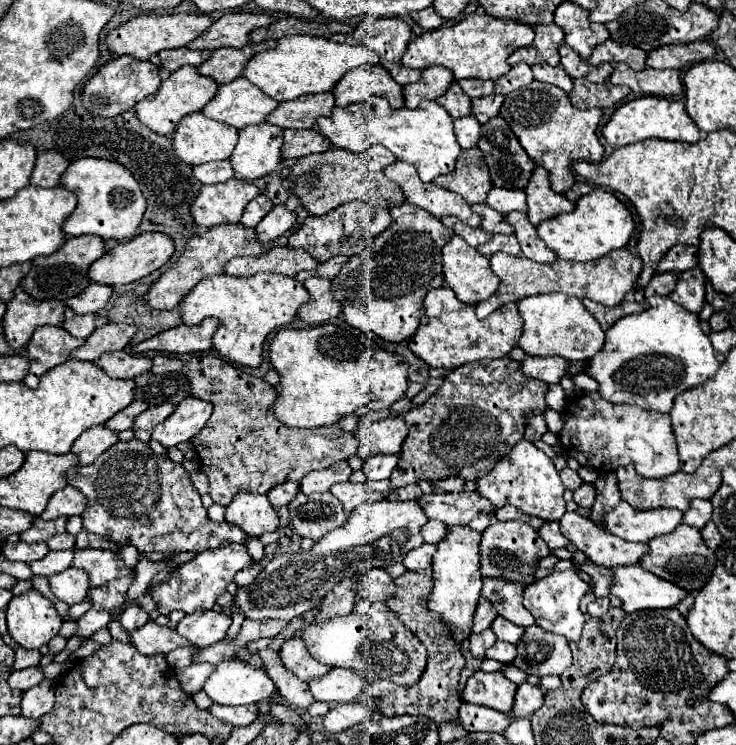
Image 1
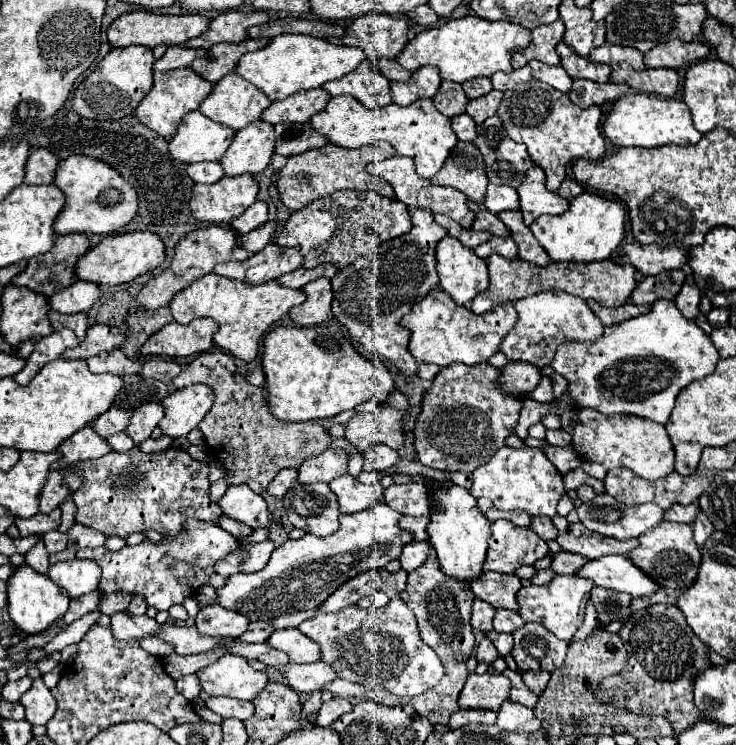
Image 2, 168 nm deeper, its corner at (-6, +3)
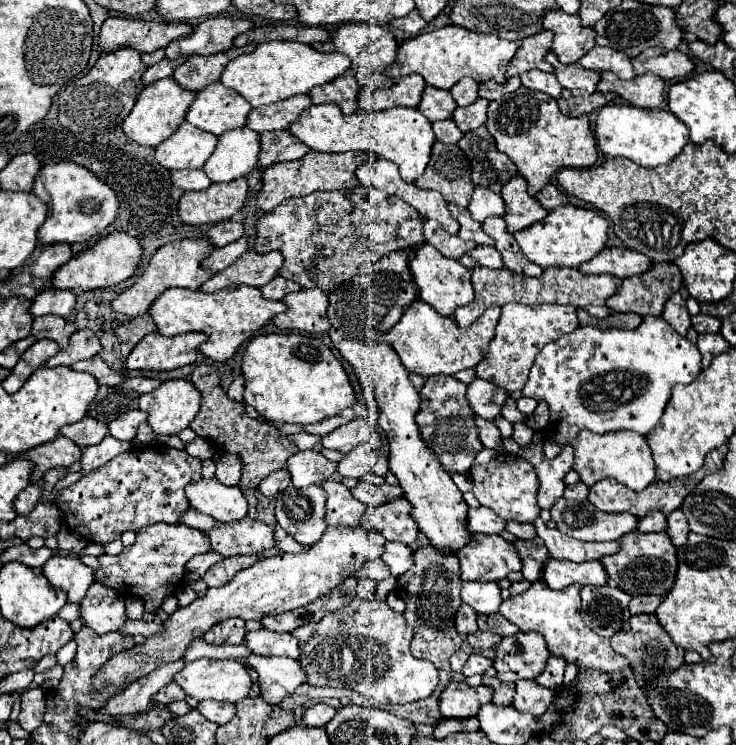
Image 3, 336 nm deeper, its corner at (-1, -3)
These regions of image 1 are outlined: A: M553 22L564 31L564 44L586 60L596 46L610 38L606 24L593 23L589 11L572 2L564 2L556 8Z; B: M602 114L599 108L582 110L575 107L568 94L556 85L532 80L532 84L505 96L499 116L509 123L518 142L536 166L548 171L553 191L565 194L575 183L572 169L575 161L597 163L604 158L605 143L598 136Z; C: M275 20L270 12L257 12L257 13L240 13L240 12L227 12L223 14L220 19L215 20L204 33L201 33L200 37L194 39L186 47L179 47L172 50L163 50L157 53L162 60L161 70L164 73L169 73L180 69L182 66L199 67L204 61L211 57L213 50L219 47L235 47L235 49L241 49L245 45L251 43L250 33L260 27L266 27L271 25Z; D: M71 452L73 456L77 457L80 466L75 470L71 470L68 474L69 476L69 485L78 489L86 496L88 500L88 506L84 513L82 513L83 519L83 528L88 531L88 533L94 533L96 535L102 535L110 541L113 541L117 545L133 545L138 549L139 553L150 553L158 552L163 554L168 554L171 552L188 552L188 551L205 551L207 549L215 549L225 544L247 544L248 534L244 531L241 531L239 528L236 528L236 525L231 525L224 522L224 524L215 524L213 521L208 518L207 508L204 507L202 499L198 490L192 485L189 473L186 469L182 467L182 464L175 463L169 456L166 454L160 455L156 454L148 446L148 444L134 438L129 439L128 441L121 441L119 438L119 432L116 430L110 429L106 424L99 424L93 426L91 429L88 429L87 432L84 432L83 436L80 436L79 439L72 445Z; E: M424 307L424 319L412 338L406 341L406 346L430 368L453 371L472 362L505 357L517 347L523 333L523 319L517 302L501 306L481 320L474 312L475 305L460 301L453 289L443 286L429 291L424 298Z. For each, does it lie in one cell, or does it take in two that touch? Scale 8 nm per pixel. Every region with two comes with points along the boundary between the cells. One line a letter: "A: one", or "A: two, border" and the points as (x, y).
A: one
B: one
C: two, border (187, 45), (192, 49), (212, 50)
D: two, border (120, 441), (118, 440), (112, 444), (90, 464), (80, 466)
E: one

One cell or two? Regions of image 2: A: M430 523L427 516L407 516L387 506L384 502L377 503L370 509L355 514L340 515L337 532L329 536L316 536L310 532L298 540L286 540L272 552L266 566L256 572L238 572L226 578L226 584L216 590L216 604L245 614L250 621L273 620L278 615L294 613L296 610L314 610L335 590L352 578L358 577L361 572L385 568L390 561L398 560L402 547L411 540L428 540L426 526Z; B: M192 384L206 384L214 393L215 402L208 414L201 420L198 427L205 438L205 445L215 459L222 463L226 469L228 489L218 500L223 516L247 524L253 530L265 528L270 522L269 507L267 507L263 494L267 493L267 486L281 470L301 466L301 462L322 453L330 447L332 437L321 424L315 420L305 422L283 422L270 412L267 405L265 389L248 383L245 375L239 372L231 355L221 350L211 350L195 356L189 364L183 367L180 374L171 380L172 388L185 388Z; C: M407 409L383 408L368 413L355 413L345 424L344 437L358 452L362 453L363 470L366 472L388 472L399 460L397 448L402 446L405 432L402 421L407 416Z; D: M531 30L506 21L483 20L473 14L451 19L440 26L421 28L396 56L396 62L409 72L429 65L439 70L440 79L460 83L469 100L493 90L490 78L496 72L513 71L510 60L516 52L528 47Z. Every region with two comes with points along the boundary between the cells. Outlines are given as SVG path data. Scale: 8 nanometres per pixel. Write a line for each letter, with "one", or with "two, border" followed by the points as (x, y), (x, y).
A: two, border (402, 514), (397, 524), (413, 538)
B: two, border (228, 485), (231, 483), (245, 483), (253, 491), (262, 495)
C: two, border (395, 449), (381, 442), (376, 442), (362, 453)
D: two, border (489, 78), (478, 76), (461, 84)

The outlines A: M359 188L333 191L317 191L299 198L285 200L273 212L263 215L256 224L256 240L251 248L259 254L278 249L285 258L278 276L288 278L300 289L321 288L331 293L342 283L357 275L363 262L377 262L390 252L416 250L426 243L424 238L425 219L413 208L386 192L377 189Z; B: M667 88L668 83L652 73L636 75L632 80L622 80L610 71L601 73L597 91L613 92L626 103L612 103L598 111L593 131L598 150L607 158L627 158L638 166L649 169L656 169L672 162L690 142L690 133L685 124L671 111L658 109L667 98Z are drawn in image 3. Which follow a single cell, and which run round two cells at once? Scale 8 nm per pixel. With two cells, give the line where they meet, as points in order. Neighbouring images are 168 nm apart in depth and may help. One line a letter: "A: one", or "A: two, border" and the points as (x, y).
A: one
B: two, border (626, 103), (642, 108), (657, 109)

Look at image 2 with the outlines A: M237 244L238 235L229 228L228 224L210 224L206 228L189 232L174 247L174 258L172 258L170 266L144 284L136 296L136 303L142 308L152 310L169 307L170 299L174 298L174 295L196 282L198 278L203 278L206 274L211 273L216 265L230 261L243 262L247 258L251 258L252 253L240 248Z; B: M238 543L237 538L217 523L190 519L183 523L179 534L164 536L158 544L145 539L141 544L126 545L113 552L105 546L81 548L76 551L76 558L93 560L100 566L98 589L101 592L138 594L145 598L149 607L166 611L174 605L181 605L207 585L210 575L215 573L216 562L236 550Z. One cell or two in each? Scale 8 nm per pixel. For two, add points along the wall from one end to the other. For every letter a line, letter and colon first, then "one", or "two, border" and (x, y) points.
A: one
B: one

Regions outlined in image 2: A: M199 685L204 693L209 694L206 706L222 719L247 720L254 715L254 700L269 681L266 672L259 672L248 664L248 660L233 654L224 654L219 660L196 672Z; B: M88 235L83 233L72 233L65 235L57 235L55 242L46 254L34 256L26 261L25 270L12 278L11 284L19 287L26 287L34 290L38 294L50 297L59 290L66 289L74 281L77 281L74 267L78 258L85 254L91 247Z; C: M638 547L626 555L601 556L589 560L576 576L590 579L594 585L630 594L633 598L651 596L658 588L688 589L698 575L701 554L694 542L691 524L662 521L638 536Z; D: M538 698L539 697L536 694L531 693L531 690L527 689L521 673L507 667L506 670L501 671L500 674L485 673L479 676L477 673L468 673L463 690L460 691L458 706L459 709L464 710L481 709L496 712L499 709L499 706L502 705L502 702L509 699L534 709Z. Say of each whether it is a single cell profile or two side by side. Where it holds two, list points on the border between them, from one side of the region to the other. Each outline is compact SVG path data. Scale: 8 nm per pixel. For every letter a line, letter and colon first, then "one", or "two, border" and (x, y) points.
A: two, border (209, 697), (226, 696), (251, 701)
B: one
C: two, border (626, 555), (635, 566), (660, 587)
D: two, border (500, 673), (510, 682), (509, 698)

